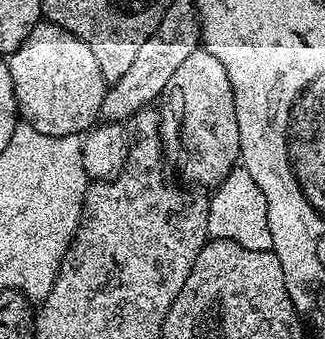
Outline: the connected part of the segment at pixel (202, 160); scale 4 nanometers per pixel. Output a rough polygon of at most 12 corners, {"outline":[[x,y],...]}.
{"outline":[[203,46],[159,113],[181,181],[215,189],[240,160],[226,66]]}

